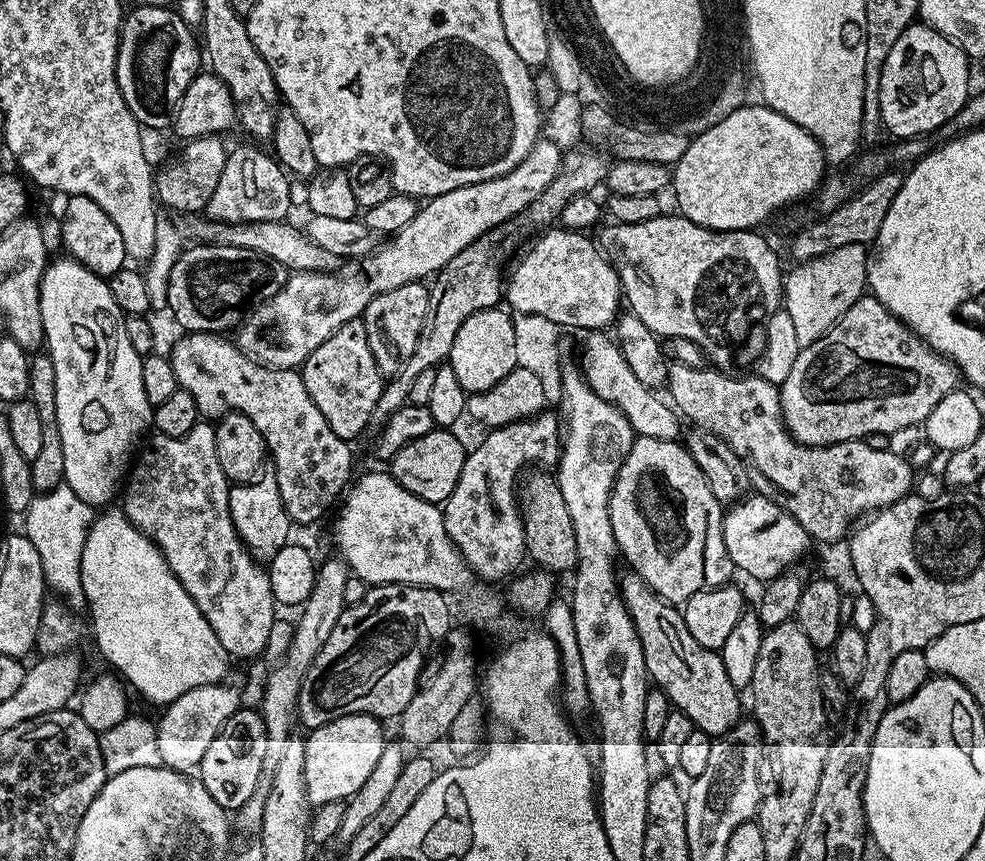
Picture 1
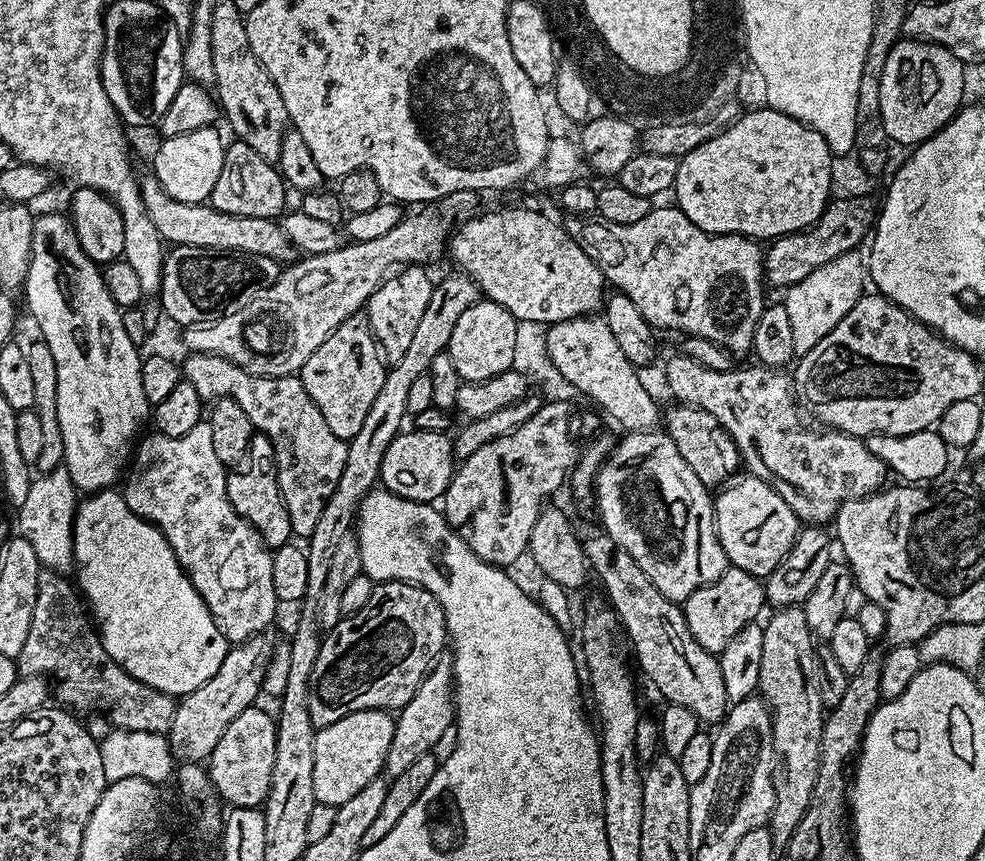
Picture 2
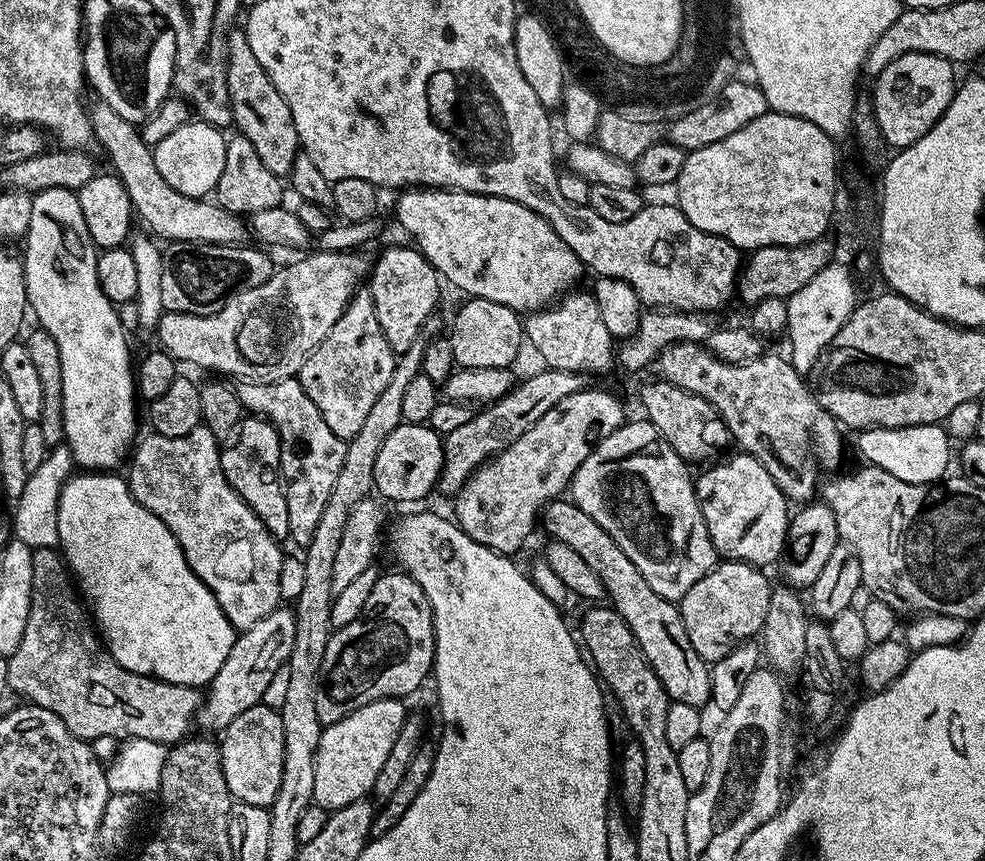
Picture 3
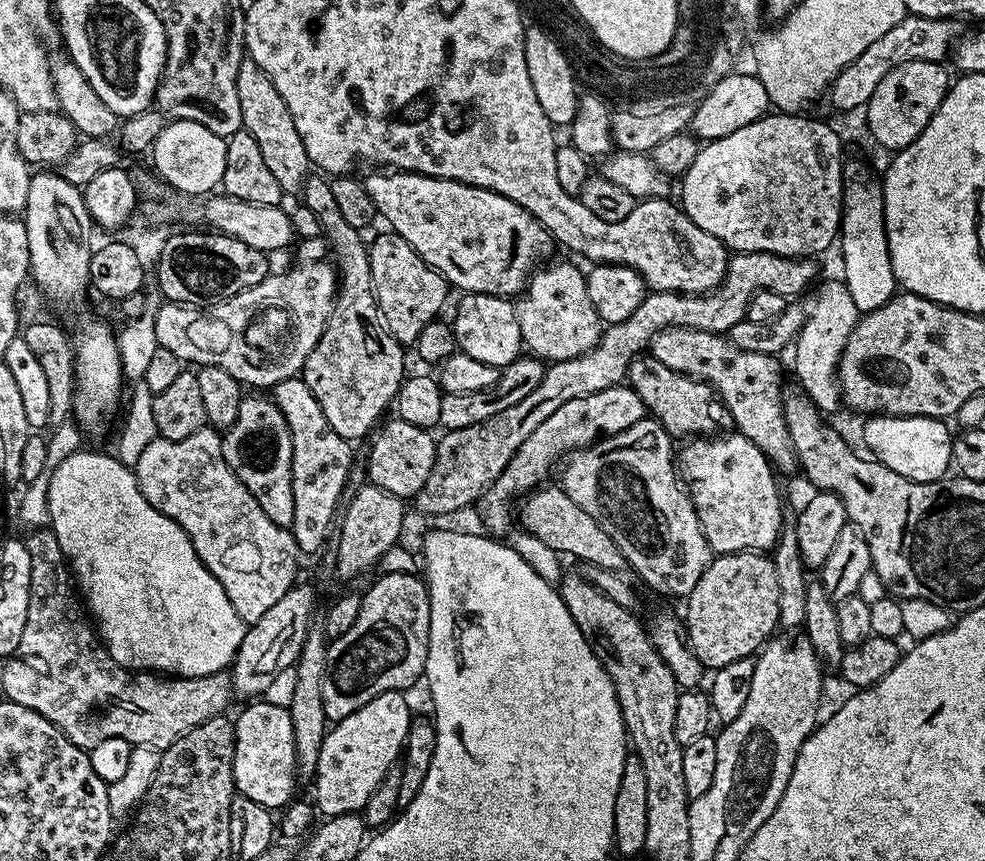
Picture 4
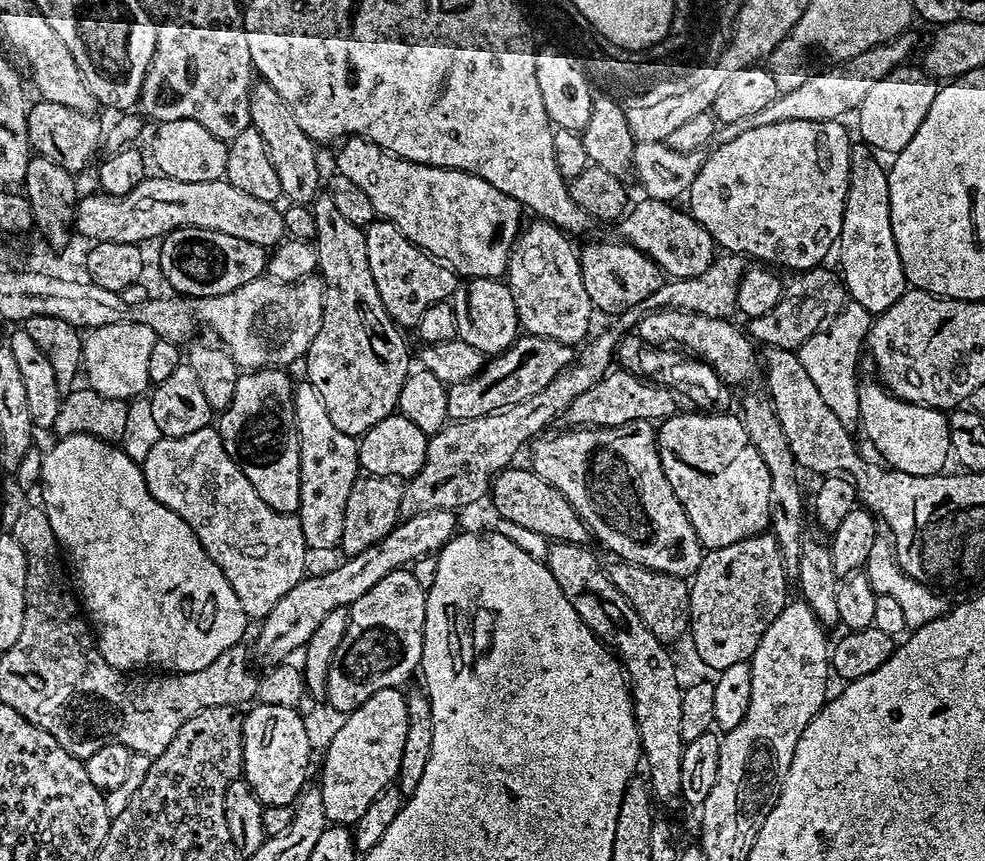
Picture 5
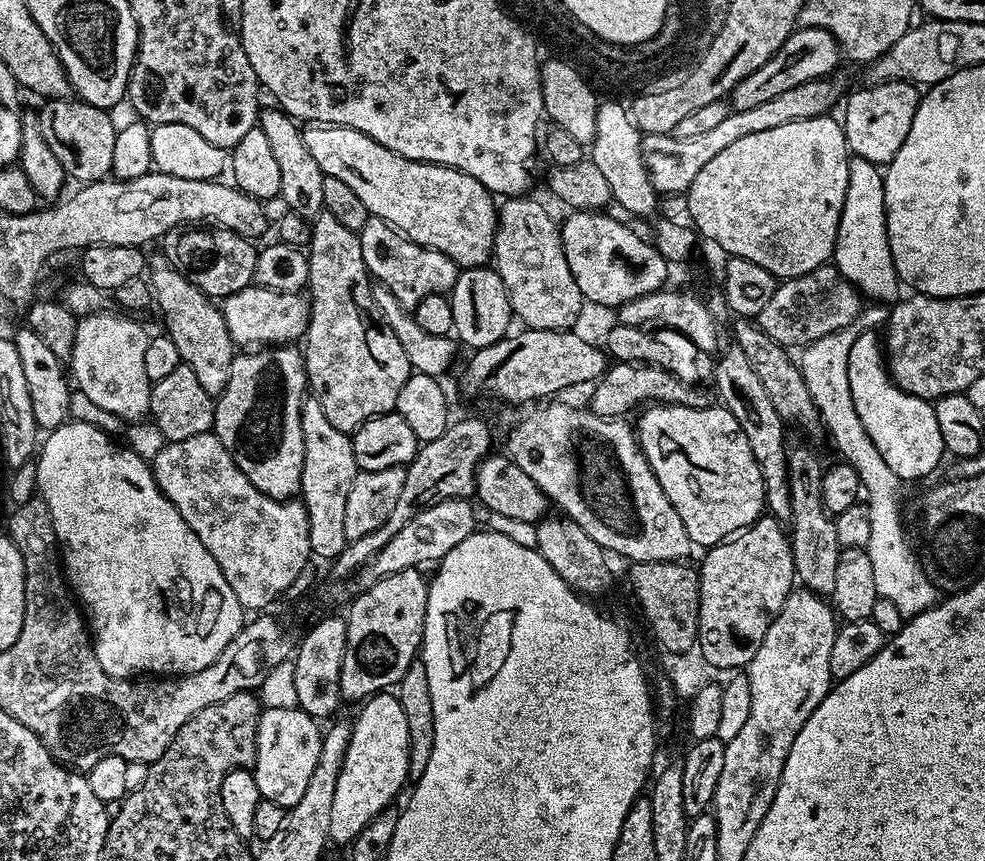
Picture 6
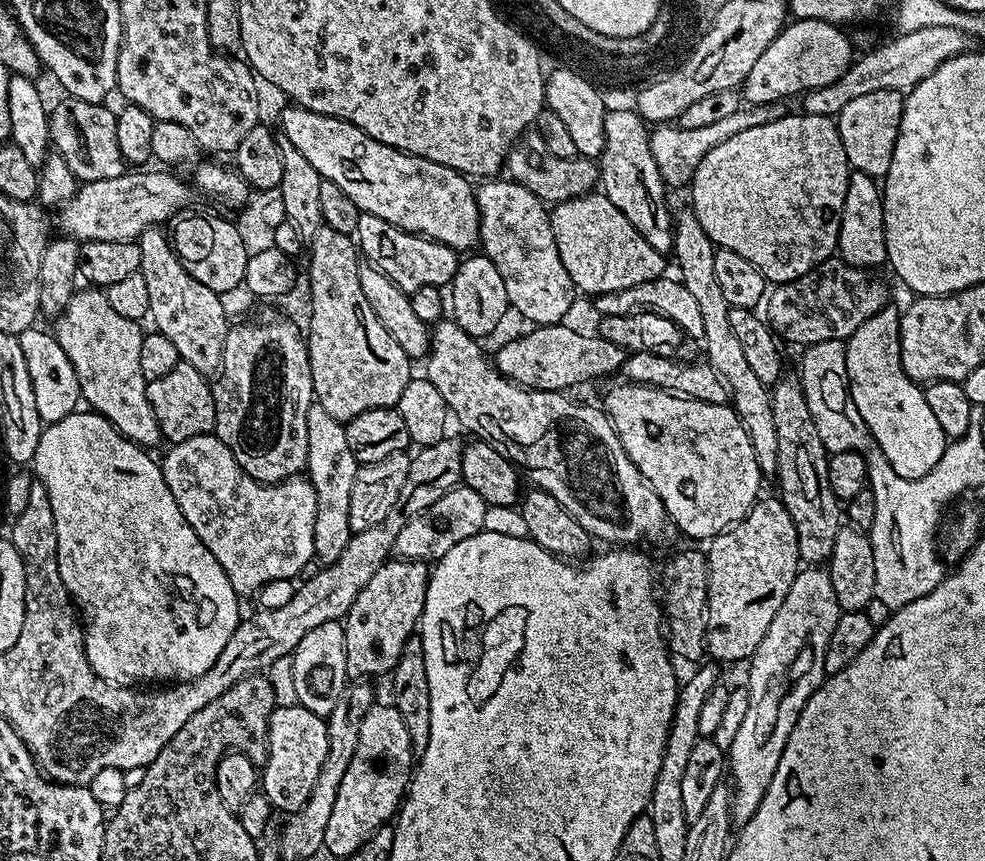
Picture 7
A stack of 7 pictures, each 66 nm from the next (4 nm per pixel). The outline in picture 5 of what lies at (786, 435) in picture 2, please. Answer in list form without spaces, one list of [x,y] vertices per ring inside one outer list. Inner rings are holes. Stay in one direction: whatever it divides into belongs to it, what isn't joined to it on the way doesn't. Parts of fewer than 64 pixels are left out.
[[[660,308],[656,312],[639,317],[634,332],[645,345],[653,349],[683,350],[689,357],[703,360],[713,368],[725,385],[730,386],[744,384],[758,372],[758,352],[755,352],[757,349],[753,341],[741,329],[740,333],[732,323],[731,319],[718,320],[682,310]]]

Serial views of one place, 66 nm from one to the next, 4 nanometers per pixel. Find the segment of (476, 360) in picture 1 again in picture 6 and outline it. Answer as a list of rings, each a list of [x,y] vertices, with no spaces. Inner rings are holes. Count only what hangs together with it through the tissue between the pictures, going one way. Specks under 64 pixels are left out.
[[[495,267],[465,268],[459,273],[450,293],[453,310],[454,336],[461,345],[469,344],[469,349],[475,350],[496,344],[509,335],[511,324],[514,324],[514,313],[510,306],[510,298],[506,294],[506,286],[496,273]]]

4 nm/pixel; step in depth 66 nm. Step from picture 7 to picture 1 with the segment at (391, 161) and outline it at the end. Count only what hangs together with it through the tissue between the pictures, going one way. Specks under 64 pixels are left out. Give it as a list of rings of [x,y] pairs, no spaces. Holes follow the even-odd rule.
[[[559,226],[541,231],[527,245],[528,253],[507,273],[507,307],[516,314],[541,315],[564,330],[604,330],[615,325],[622,308],[620,279],[611,259],[603,256],[588,236]]]

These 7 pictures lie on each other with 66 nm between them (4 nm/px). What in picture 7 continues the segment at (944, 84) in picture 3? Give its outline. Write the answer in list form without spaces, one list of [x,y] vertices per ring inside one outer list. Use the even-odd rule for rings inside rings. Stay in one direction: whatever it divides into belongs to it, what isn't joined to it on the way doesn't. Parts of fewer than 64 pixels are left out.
[[[874,90],[874,94],[861,94],[859,98],[853,98],[851,102],[846,102],[846,106],[842,106],[835,122],[846,150],[849,169],[875,178],[888,175],[892,155],[900,140],[904,97],[904,92]]]

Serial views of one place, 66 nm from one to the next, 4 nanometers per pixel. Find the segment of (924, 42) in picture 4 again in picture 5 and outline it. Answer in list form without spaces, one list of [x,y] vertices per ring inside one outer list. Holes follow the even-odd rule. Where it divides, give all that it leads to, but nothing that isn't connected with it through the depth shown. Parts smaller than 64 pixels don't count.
[[[905,30],[892,40],[874,46],[870,50],[862,50],[849,60],[841,60],[831,65],[829,72],[816,72],[807,76],[801,84],[789,90],[781,91],[772,97],[770,106],[766,111],[760,111],[753,123],[766,125],[772,122],[826,122],[827,120],[840,120],[844,115],[855,113],[859,109],[862,98],[874,87],[874,82],[882,82],[882,78],[891,76],[897,68],[905,63],[904,60],[916,48],[916,36],[912,30]]]

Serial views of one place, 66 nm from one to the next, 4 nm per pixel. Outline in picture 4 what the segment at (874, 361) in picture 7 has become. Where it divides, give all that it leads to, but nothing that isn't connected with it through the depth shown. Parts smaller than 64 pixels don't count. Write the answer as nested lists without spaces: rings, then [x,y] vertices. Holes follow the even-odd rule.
[[[873,415],[864,424],[864,444],[880,463],[894,474],[914,482],[934,482],[945,479],[952,462],[953,433],[943,419],[934,416],[885,416]]]

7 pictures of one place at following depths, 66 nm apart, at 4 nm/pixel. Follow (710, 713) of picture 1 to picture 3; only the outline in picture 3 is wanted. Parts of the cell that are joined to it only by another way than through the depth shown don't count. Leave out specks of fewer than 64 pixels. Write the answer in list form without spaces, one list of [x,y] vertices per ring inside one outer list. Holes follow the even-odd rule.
[[[571,499],[551,501],[542,513],[542,528],[543,524],[552,540],[570,546],[570,550],[580,555],[589,564],[590,570],[594,570],[594,574],[602,578],[611,607],[630,626],[654,674],[658,674],[669,701],[686,702],[703,709],[704,703],[707,705],[712,699],[710,664],[703,660],[698,650],[694,650],[694,646],[690,646],[690,638],[680,620],[679,607],[655,592],[650,582],[642,578],[638,566],[634,566],[634,562],[626,558],[626,550],[622,550],[622,546],[618,546],[618,542],[614,542],[614,538],[610,538],[610,534],[606,534],[606,530],[602,530],[602,526],[598,526],[598,522],[594,522],[594,518],[590,518],[590,514],[586,514],[586,510],[582,510]]]

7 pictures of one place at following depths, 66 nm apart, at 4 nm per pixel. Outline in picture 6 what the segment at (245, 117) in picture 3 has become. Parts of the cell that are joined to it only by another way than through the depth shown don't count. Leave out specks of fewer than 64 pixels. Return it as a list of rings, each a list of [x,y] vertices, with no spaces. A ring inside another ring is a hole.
[[[279,106],[265,107],[258,117],[258,126],[262,134],[270,142],[274,153],[274,159],[278,162],[278,170],[282,174],[282,186],[280,195],[286,200],[290,212],[298,214],[308,221],[313,221],[316,215],[324,211],[324,199],[322,198],[322,182],[325,174],[314,162],[310,150],[306,150],[306,142],[301,125],[293,120],[283,108]]]

